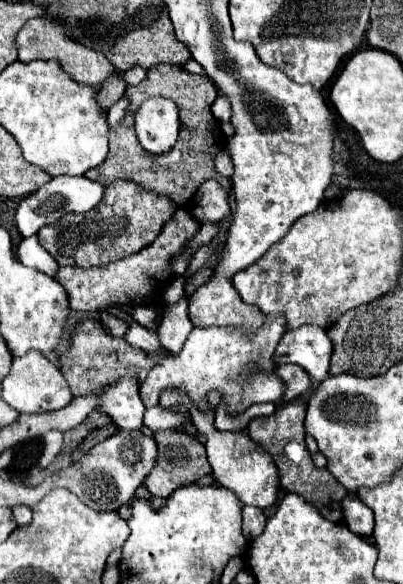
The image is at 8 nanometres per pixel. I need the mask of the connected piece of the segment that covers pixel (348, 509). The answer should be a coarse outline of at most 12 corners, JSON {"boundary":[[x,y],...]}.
{"boundary":[[355,494],[343,500],[347,528],[371,536],[373,512]]}

